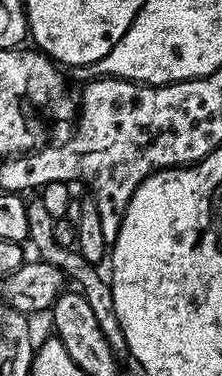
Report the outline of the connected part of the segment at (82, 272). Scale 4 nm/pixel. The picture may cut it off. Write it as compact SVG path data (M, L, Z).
M35 196L26 203L27 206L27 226L28 226L28 241L32 243L37 250L38 259L52 267L59 268L63 271L66 277L70 280L76 280L75 283L81 293L87 300L87 304L91 304L91 308L95 311L95 320L99 320L99 328L103 328L103 336L107 340L107 344L111 348L111 352L121 356L126 353L125 337L123 336L123 328L119 324L119 316L115 312L115 296L113 295L113 287L108 281L105 282L99 274L100 270L94 263L86 260L82 254L78 253L75 248L61 247L57 244L54 234L54 224L56 219L53 218L39 196Z

